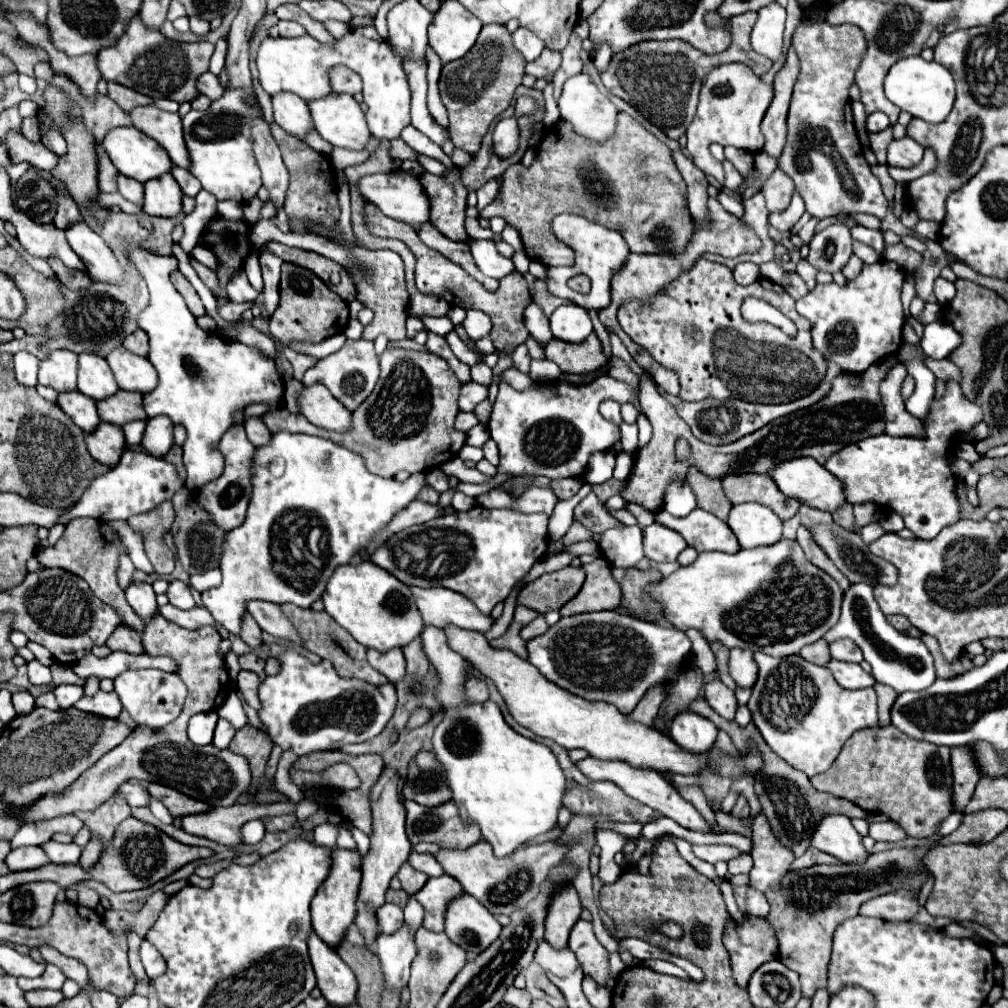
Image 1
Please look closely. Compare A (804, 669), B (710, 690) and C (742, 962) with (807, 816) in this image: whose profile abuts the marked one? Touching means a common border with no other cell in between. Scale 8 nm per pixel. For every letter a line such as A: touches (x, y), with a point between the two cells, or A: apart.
A: touches (775, 752)
B: touches (716, 711)
C: apart

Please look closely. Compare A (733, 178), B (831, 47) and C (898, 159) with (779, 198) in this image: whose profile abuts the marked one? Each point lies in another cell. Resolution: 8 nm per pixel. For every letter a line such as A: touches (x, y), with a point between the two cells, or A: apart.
A: apart
B: touches (788, 176)
C: apart

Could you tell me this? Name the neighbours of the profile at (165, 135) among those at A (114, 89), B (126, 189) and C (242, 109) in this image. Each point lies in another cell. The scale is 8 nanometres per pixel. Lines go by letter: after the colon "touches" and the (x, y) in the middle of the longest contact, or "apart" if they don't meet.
A: touches (140, 105)
B: apart
C: touches (185, 143)

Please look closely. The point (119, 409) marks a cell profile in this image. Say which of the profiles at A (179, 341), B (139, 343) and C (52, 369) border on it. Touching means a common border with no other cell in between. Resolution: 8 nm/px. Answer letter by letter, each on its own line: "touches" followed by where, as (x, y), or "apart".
A: touches (143, 407)
B: apart
C: apart

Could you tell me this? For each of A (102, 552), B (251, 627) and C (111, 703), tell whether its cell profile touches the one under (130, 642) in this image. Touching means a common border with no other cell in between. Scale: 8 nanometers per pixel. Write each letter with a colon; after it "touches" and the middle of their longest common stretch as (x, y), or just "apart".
A: touches (131, 627)
B: apart
C: apart

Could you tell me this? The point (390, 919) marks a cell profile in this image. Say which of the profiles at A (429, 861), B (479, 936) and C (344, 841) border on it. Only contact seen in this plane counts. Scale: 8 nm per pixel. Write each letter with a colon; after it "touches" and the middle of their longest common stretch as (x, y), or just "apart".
A: apart
B: apart
C: apart

